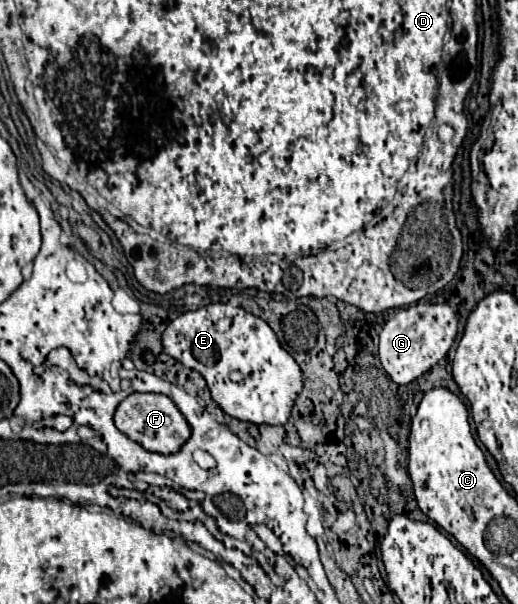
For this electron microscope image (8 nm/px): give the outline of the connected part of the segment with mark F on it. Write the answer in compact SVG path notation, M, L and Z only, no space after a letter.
M132 393L132 395L128 395L118 405L114 423L126 437L130 437L132 441L136 441L146 451L152 451L152 453L162 453L162 455L178 453L178 449L190 439L188 421L182 417L182 413L174 405L174 401L162 393Z

